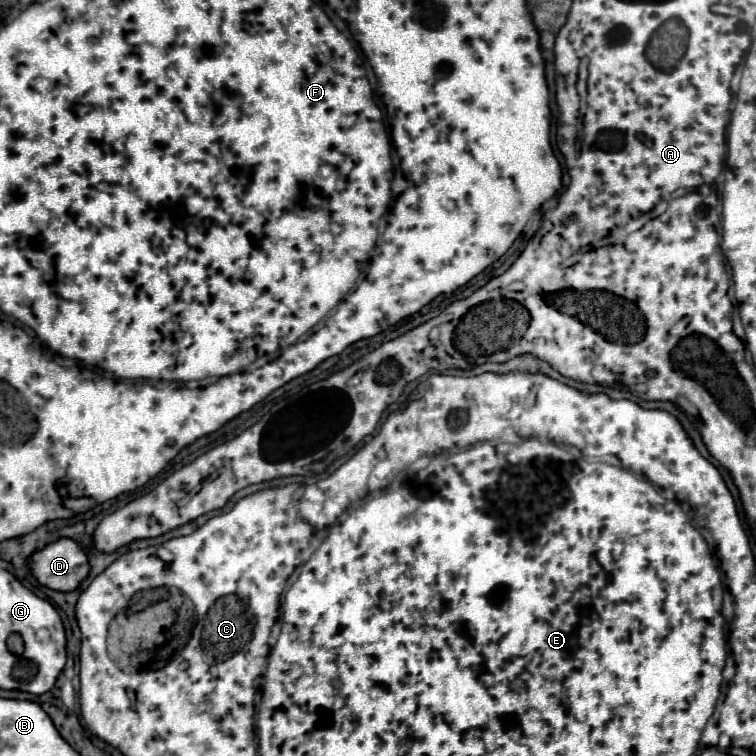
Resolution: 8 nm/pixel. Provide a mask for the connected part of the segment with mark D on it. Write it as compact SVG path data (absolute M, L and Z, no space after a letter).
M61 538L31 558L33 576L47 588L73 592L89 576L91 564L75 540Z

